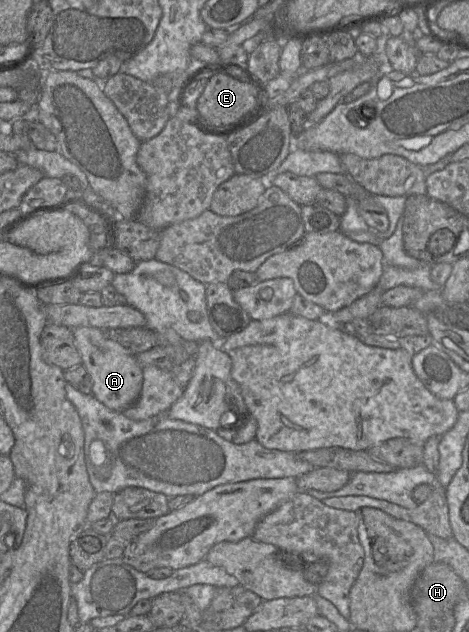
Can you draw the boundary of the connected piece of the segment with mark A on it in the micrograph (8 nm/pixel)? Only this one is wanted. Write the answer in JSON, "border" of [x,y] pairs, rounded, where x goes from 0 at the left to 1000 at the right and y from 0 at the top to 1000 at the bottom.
{"border":[[[205,517],[149,519],[175,576],[196,598],[196,625],[232,647],[260,652],[296,630],[305,611],[305,581],[290,563],[252,541],[237,538],[224,524]]]}

